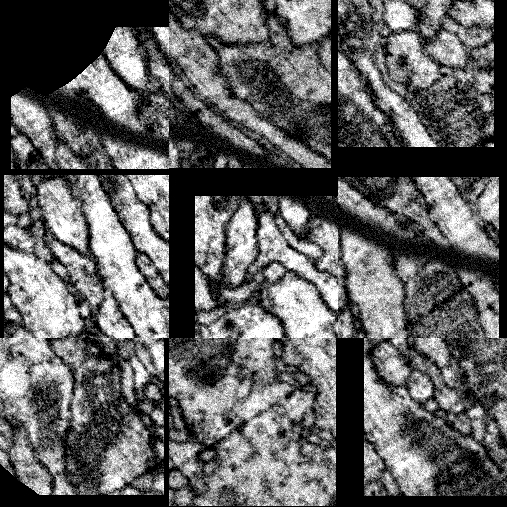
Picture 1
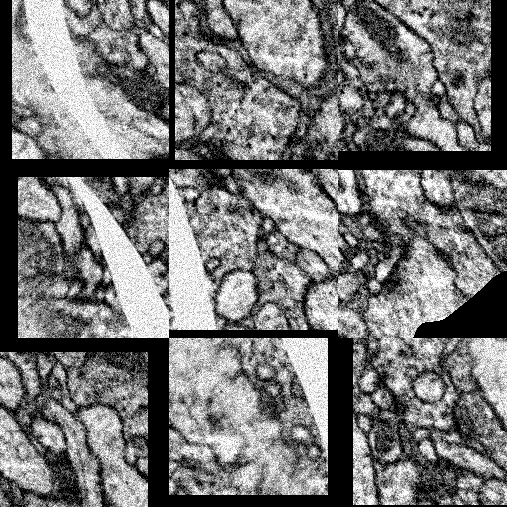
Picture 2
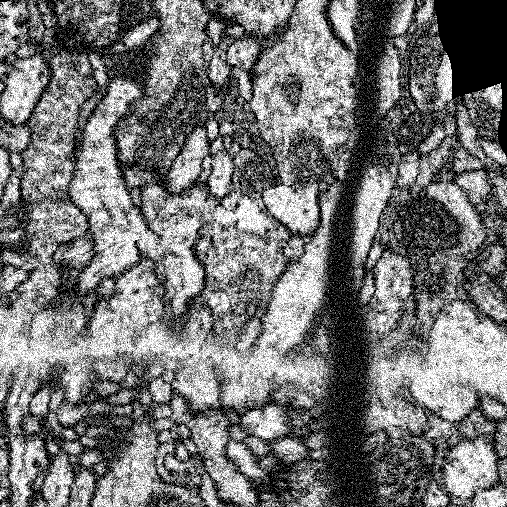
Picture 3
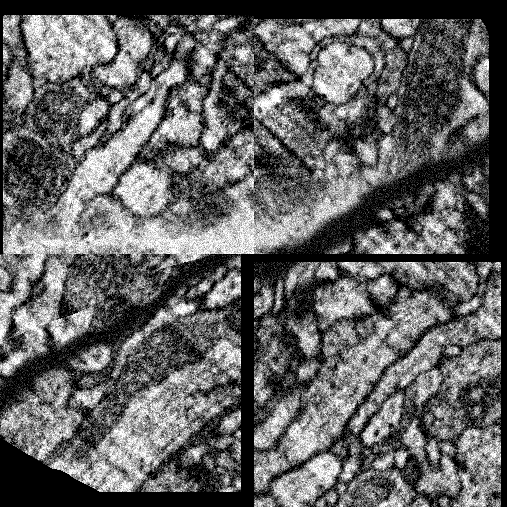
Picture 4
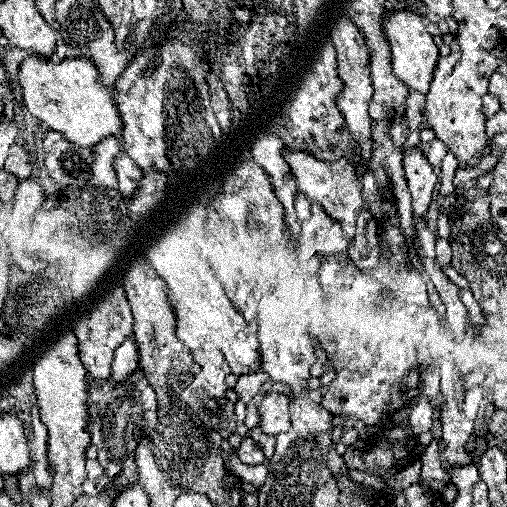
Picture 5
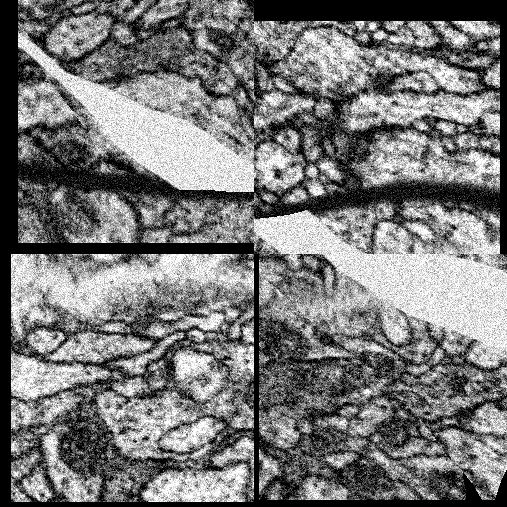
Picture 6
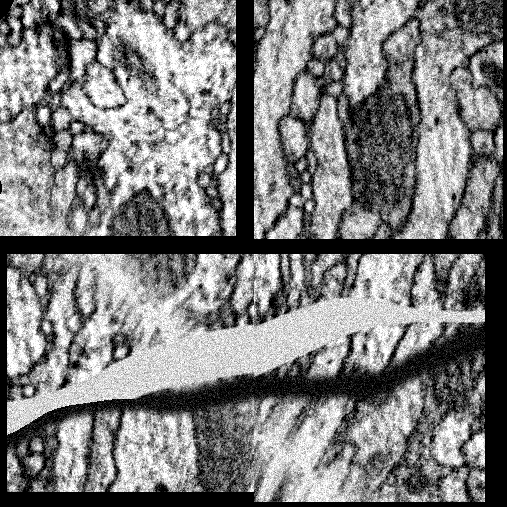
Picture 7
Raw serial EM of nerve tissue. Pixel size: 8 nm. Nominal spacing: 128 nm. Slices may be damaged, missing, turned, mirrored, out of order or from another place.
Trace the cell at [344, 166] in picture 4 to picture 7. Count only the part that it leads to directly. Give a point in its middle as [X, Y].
[305, 95]

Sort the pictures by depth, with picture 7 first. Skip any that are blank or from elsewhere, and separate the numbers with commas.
7, 1, 5, 4, 3, 6, 2

